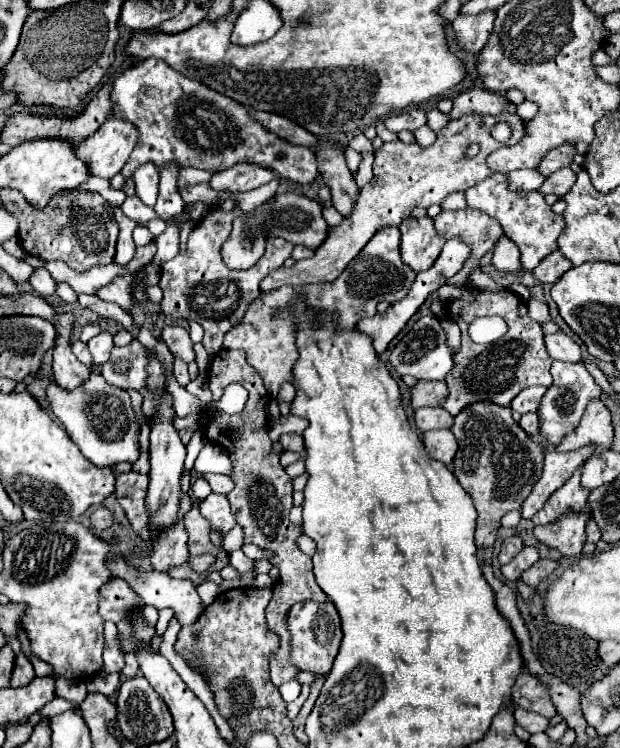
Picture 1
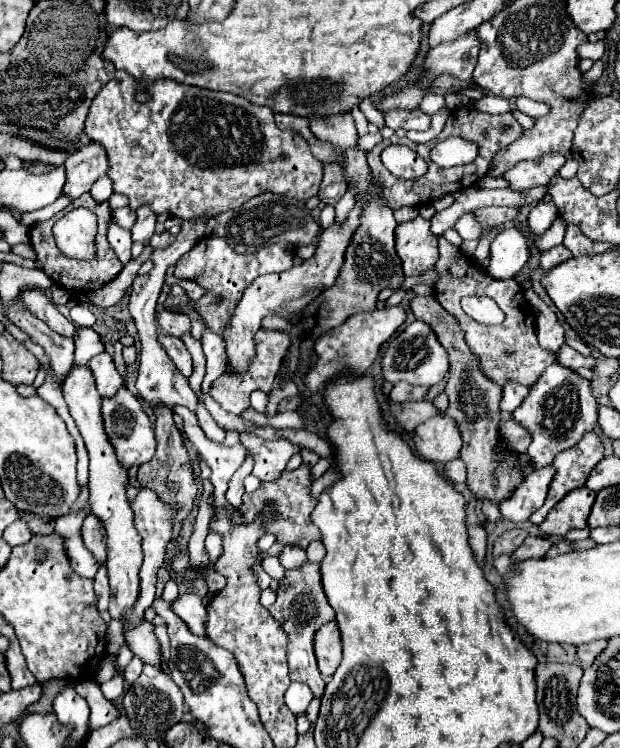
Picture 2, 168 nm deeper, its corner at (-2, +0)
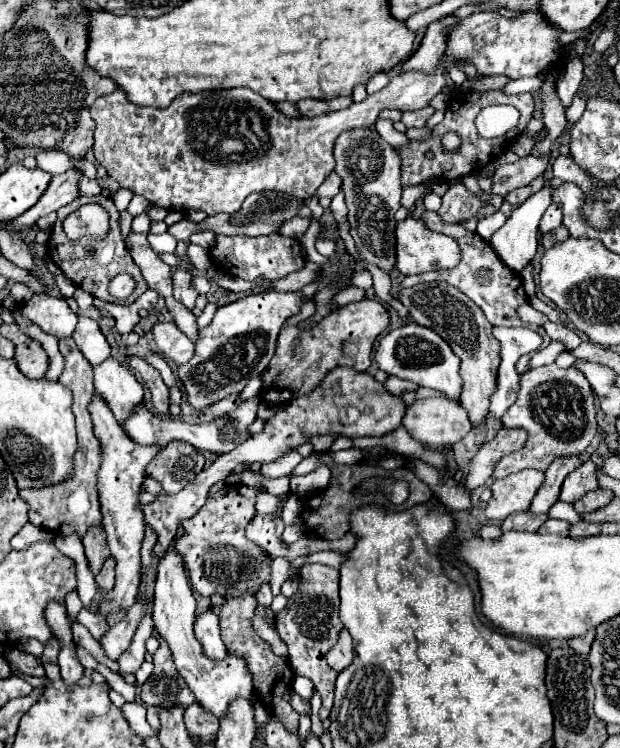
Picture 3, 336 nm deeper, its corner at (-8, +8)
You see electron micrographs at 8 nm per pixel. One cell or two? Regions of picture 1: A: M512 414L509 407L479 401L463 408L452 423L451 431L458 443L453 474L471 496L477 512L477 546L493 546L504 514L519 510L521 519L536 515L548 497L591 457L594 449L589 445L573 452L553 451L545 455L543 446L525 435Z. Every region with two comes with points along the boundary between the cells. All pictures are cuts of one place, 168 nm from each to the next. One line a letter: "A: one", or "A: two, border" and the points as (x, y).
A: two, border (545, 455), (542, 460), (540, 475), (519, 509)

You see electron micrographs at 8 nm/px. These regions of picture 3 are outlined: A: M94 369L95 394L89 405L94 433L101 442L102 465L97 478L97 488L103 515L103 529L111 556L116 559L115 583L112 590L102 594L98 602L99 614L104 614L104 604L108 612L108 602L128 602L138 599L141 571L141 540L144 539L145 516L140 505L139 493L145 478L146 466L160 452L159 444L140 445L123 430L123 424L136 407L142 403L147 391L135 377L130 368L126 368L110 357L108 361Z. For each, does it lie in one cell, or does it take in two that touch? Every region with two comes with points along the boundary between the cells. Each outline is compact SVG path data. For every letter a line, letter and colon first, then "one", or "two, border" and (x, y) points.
A: two, border (96, 394), (111, 412), (116, 422), (122, 425)

